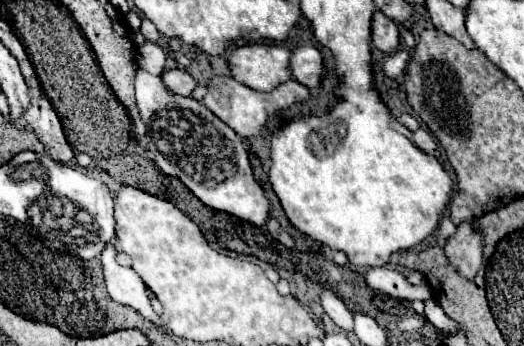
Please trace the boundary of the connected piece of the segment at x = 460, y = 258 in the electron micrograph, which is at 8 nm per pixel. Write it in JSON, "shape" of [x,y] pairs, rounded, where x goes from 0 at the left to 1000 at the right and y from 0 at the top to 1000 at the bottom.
{"shape":[[[882,645],[855,691],[847,725],[859,760],[889,806],[901,806],[920,766],[920,685],[905,673],[901,645]]]}

